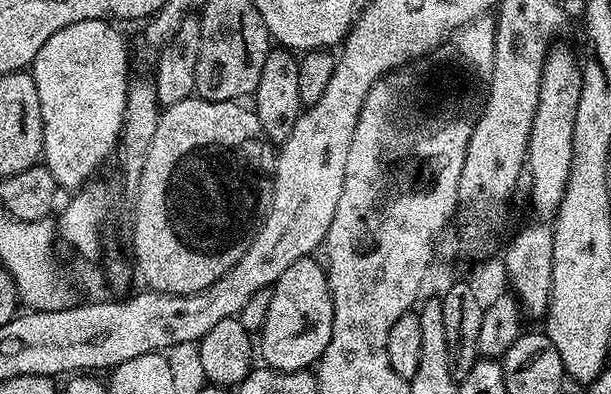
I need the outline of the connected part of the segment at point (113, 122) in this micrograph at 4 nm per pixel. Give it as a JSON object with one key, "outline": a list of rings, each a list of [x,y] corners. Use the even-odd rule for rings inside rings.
{"outline":[[[107,20],[73,22],[65,30],[57,30],[53,38],[37,50],[35,60],[29,66],[33,82],[37,86],[37,98],[41,102],[43,123],[42,163],[53,174],[60,189],[79,190],[92,179],[91,176],[107,160],[107,155],[116,151],[119,131],[123,125],[125,102],[127,101],[127,44],[123,36]]]}

